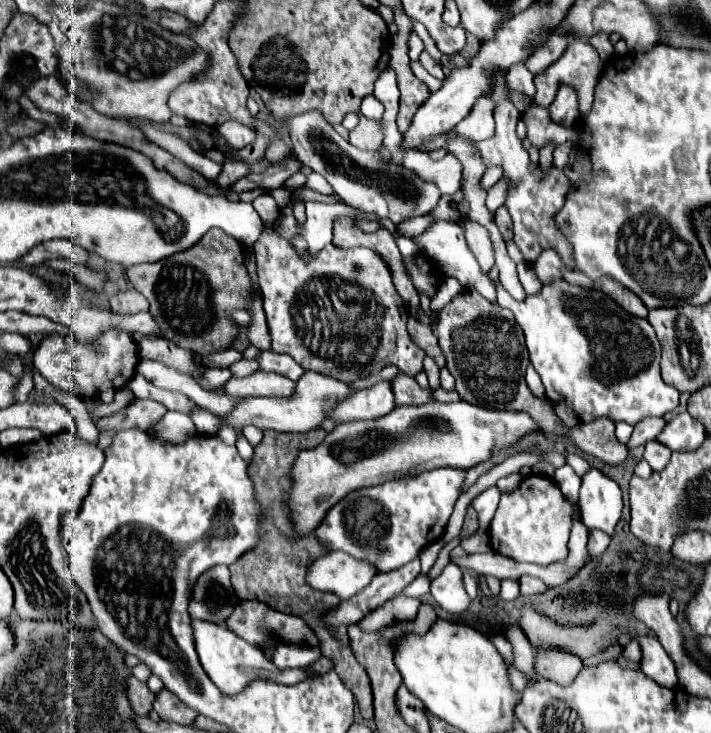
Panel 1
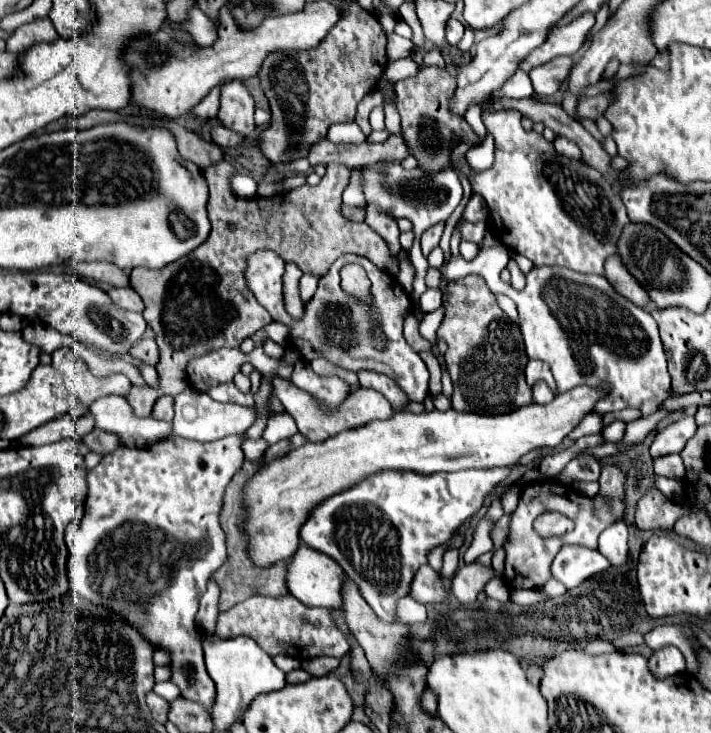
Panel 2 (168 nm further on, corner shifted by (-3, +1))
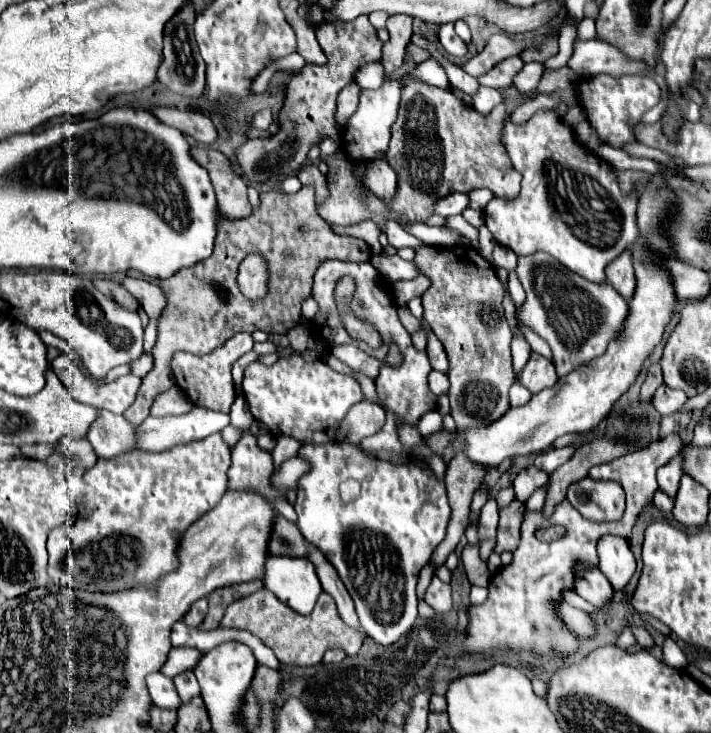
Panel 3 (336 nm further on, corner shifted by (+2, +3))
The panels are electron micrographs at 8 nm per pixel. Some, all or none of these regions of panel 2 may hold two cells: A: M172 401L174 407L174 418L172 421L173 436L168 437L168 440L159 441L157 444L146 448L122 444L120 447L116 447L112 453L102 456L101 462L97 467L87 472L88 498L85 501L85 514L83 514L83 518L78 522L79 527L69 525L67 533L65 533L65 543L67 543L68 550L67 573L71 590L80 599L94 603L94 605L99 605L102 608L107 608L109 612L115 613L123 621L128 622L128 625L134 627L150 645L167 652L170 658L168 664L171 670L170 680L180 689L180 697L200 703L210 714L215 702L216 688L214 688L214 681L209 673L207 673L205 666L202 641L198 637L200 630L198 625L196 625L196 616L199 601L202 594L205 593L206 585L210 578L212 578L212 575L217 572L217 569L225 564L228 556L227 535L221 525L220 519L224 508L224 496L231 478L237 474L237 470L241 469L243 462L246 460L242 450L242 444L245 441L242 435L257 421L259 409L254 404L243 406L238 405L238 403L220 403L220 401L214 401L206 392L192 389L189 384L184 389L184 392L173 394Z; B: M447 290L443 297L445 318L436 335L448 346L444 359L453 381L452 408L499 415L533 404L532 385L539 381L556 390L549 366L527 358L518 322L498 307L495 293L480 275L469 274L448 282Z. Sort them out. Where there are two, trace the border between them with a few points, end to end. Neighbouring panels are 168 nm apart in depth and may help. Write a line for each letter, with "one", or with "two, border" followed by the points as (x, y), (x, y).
A: two, border (173, 436), (182, 436), (202, 441), (215, 440), (227, 435), (241, 436)
B: two, border (529, 359), (524, 366), (524, 376), (531, 386)

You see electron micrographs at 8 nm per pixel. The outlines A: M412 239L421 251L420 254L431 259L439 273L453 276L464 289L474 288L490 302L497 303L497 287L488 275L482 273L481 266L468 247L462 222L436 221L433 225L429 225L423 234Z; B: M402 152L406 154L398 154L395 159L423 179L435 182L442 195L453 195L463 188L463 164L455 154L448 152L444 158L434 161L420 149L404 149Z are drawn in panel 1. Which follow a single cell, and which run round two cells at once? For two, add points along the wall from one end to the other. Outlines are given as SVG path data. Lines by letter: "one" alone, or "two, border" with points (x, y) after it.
A: one
B: one

